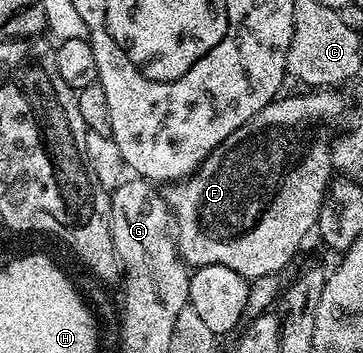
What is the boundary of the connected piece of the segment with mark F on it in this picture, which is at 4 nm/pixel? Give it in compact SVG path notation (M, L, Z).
M308 89L303 93L305 95L286 96L287 94L285 94L275 101L267 103L258 113L254 113L254 117L250 117L250 121L246 121L246 125L234 129L234 133L230 133L230 137L226 137L226 141L219 143L208 154L206 161L202 161L200 168L183 180L184 191L178 192L174 197L171 196L170 203L174 208L174 219L178 224L178 246L181 256L189 268L226 265L230 269L234 269L234 273L238 273L243 279L249 281L261 279L267 275L279 276L280 270L295 257L296 250L303 245L304 238L310 233L313 234L319 221L319 211L322 209L328 193L329 184L334 179L334 151L330 143L328 147L328 131L324 126L331 119L336 119L343 113L344 103L340 100L339 94L341 92L336 89Z

